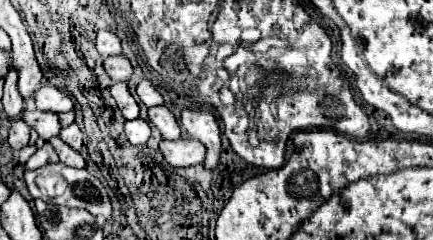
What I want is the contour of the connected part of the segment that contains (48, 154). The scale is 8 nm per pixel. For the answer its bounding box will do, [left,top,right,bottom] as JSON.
[24,142,58,170]

